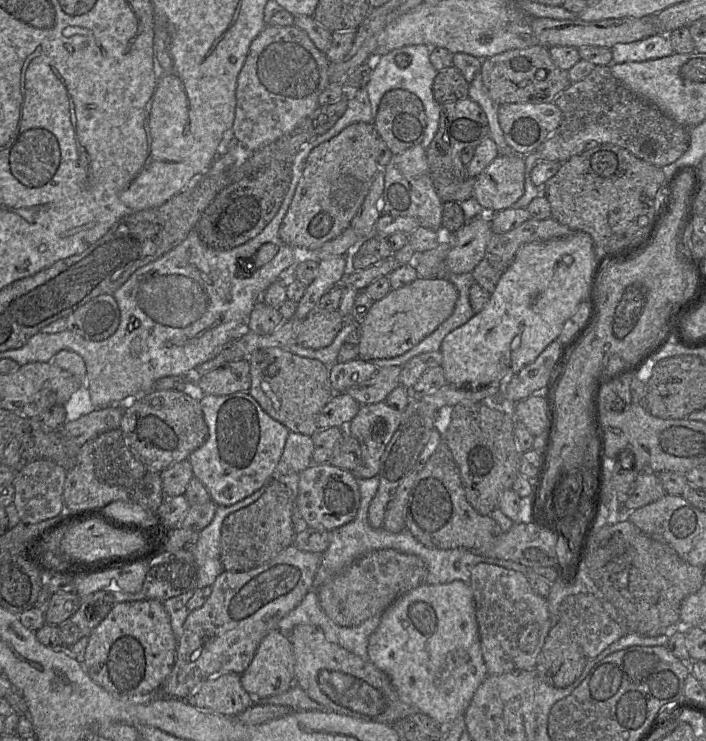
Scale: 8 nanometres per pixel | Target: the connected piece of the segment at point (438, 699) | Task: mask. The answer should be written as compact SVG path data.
M460 580L448 584L421 585L390 605L368 642L368 657L390 679L402 701L413 705L440 725L463 715L479 685L488 676L484 662L473 593Z

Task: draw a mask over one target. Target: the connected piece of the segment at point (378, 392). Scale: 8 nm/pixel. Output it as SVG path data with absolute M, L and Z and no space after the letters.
M391 366L380 368L367 381L346 390L360 405L385 402L387 396L400 385L401 367Z

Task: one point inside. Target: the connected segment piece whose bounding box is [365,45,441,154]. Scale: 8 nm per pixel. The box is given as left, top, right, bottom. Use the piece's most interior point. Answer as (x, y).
(418, 77)

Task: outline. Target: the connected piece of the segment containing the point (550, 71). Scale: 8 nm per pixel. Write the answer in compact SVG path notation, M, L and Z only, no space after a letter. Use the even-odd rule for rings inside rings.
M533 45L524 49L513 49L482 59L481 76L490 97L498 104L552 103L572 82L568 71L559 68L553 61L549 49Z

